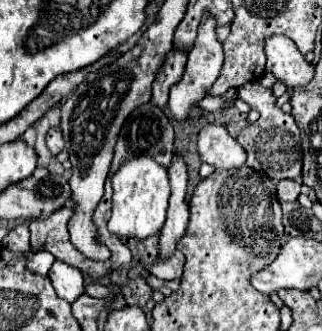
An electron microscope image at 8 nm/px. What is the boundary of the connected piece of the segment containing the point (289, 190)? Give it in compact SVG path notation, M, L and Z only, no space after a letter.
M281 180L277 184L277 198L279 202L293 202L301 194L301 182L297 180Z

